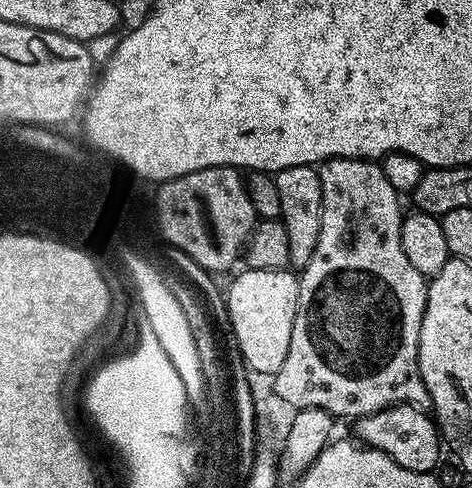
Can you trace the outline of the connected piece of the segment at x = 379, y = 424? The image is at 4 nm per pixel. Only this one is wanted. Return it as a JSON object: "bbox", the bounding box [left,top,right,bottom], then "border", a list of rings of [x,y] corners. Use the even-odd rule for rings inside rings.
{"bbox":[352,404,443,472],"border":[[[396,404],[370,416],[360,417],[354,424],[357,425],[354,426],[352,435],[362,445],[387,454],[392,460],[399,462],[403,470],[433,472],[441,460],[441,448],[443,452],[441,433],[434,417],[428,411],[412,408],[410,404]]]}

